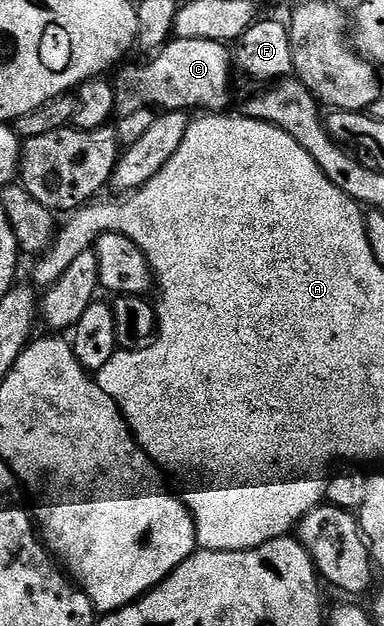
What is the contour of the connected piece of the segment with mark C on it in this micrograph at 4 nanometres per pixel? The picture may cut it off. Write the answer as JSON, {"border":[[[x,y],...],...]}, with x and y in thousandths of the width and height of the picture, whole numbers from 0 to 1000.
{"border":[[[451,59],[398,86],[406,88],[378,105],[333,105],[326,112],[299,113],[305,184],[320,185],[388,173],[414,173],[427,179],[500,179],[508,169],[523,169],[531,179],[583,179],[596,174],[609,93],[586,69]]]}

